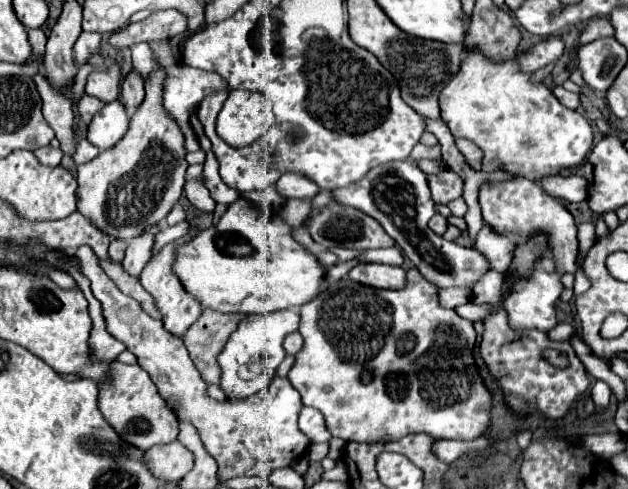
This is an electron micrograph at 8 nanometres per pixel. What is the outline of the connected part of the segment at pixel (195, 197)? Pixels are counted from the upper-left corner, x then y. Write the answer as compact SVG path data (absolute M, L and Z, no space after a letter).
M187 179L185 183L185 195L187 199L201 211L201 213L211 213L215 209L215 201L209 195L209 189L203 185L199 179Z

